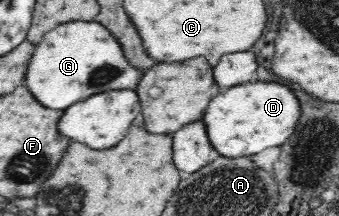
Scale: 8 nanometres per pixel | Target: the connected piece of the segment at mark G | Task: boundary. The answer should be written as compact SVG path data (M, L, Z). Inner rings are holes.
M66 22L44 34L44 40L36 45L28 59L24 86L33 97L46 108L66 110L69 106L86 100L93 94L100 94L114 88L137 88L140 74L128 64L116 39L101 24L94 22Z

